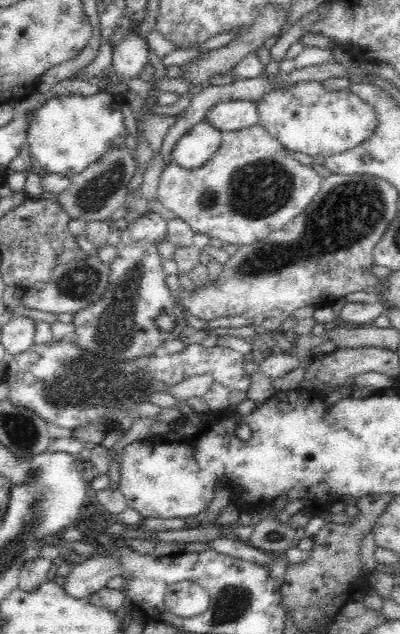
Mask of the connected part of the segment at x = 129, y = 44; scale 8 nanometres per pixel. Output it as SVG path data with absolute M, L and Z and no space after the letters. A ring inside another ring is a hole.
M128 31L116 47L113 47L113 80L126 84L131 78L140 78L144 65L153 58L151 49L140 34Z

